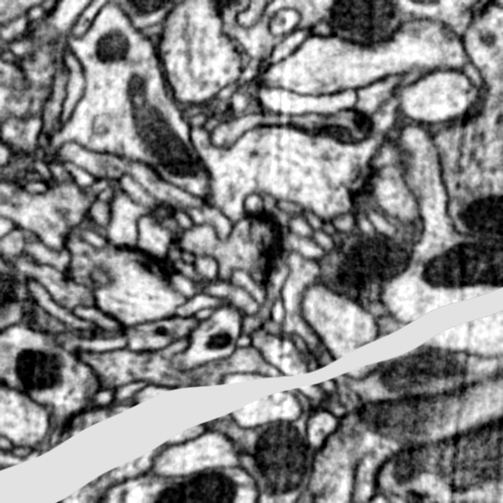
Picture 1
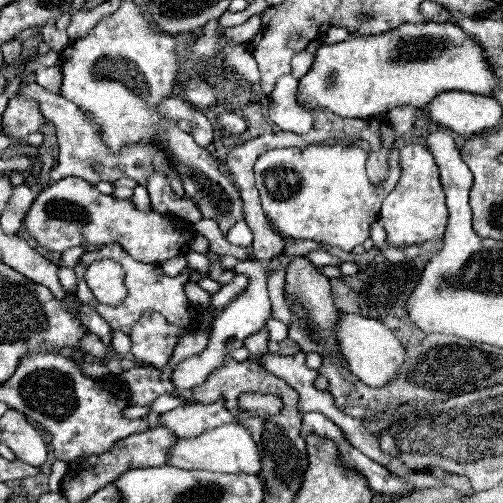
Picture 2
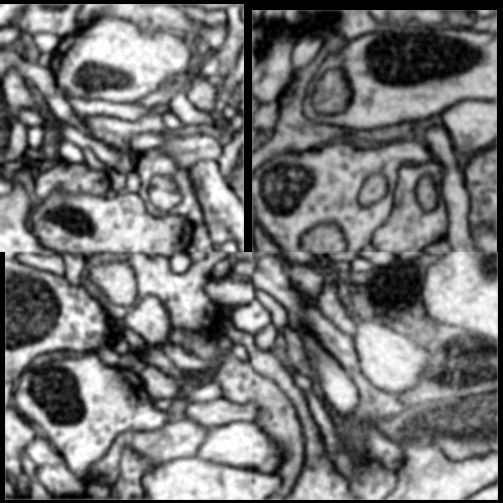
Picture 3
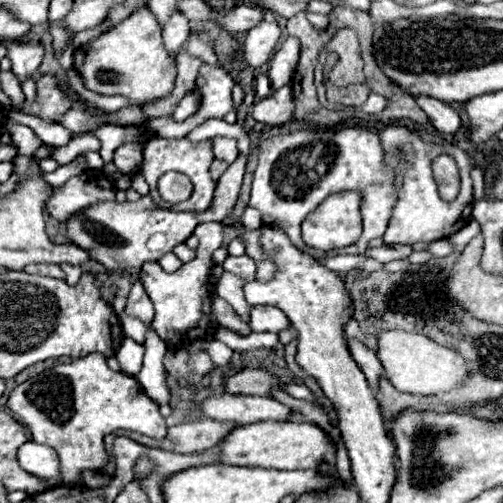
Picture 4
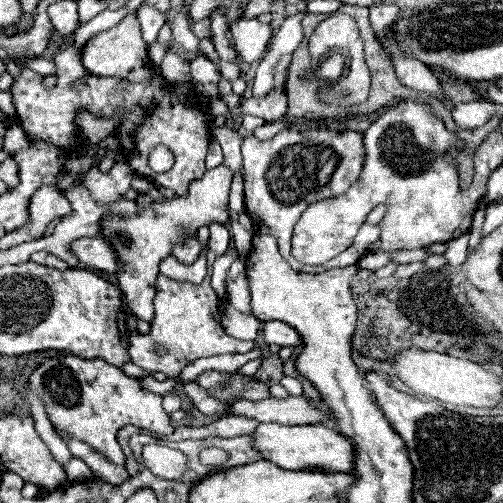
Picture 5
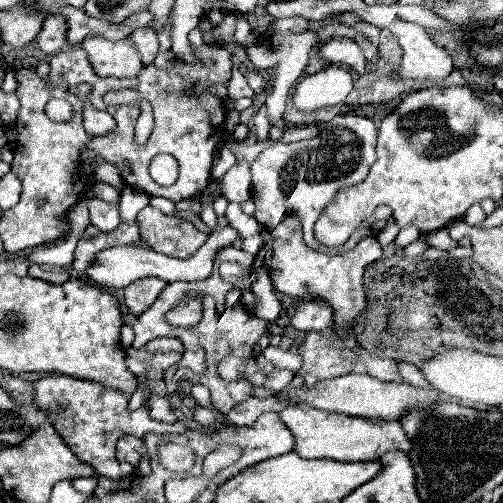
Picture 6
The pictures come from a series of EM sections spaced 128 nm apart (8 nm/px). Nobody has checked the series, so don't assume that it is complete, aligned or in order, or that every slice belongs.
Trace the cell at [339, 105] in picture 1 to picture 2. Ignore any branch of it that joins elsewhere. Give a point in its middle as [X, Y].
[287, 114]

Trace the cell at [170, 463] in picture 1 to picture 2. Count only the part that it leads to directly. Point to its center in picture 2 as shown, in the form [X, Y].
[231, 448]

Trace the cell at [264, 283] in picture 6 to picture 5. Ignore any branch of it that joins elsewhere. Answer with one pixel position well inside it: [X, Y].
[239, 292]

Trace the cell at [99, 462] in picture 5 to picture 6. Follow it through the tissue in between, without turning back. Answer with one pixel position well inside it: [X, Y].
[27, 472]

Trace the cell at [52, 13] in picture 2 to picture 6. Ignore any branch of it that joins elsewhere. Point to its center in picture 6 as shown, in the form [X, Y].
[115, 0]

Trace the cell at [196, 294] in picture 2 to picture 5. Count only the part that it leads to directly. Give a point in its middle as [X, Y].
[320, 305]

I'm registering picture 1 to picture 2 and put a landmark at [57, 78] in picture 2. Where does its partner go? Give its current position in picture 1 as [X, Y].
[56, 68]

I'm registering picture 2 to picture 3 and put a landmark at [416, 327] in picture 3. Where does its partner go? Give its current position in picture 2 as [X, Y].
[422, 330]

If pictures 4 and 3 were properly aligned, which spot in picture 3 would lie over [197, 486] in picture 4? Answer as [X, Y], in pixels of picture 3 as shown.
[201, 480]

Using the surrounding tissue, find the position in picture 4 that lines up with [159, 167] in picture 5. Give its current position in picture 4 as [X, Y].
[159, 175]

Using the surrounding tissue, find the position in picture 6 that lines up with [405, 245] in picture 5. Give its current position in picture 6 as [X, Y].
[412, 231]

